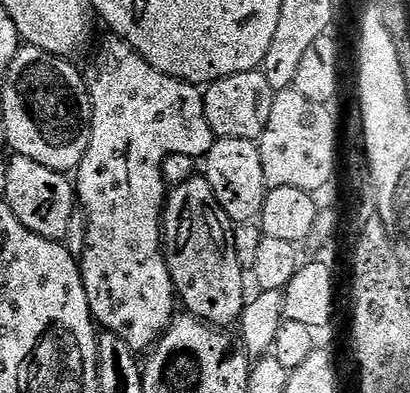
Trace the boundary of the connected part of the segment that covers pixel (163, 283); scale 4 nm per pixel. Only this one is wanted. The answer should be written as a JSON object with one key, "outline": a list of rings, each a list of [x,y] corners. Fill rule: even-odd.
{"outline":[[[108,37],[98,47],[91,52],[88,68],[85,66],[82,71],[92,106],[92,128],[90,145],[74,172],[76,197],[82,211],[88,214],[84,256],[81,254],[78,259],[80,276],[93,320],[107,334],[122,337],[133,351],[144,353],[168,330],[178,311],[176,287],[164,253],[164,162],[174,153],[202,157],[212,147],[214,136],[206,121],[199,86],[154,69],[124,39]]]}

